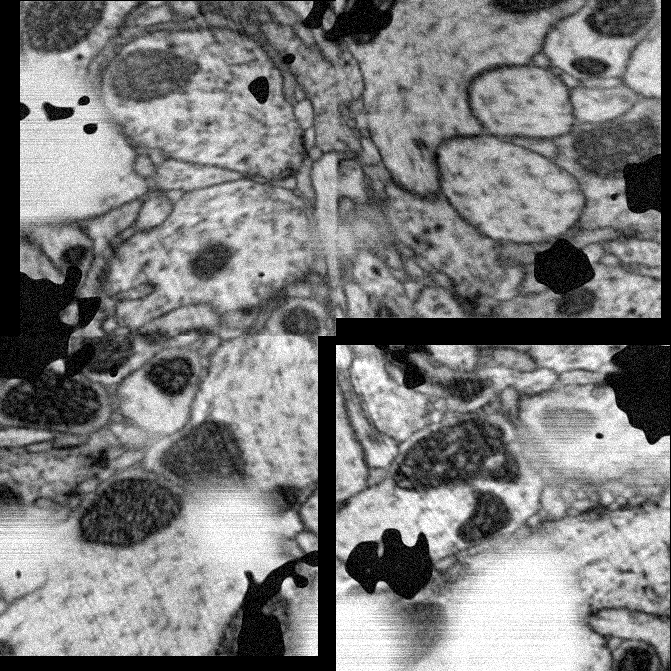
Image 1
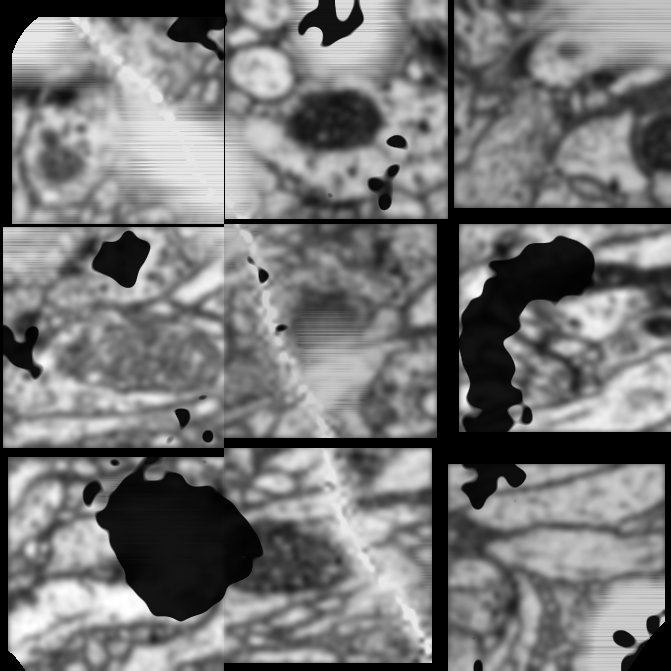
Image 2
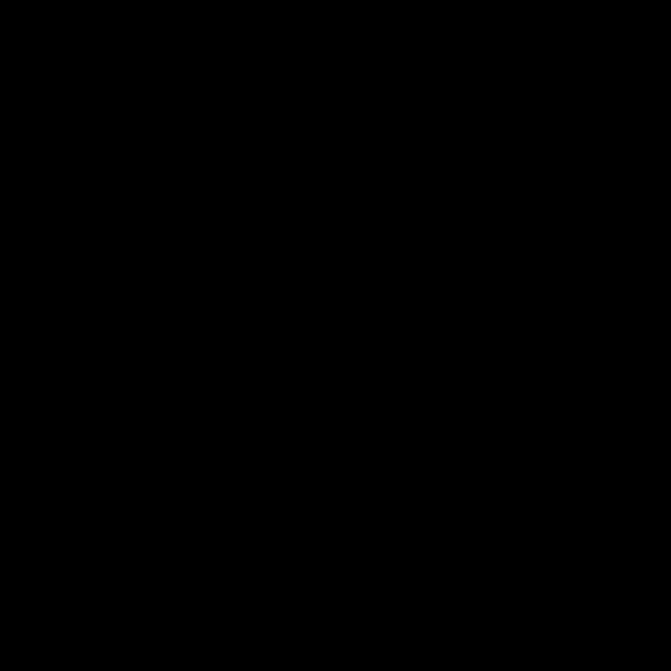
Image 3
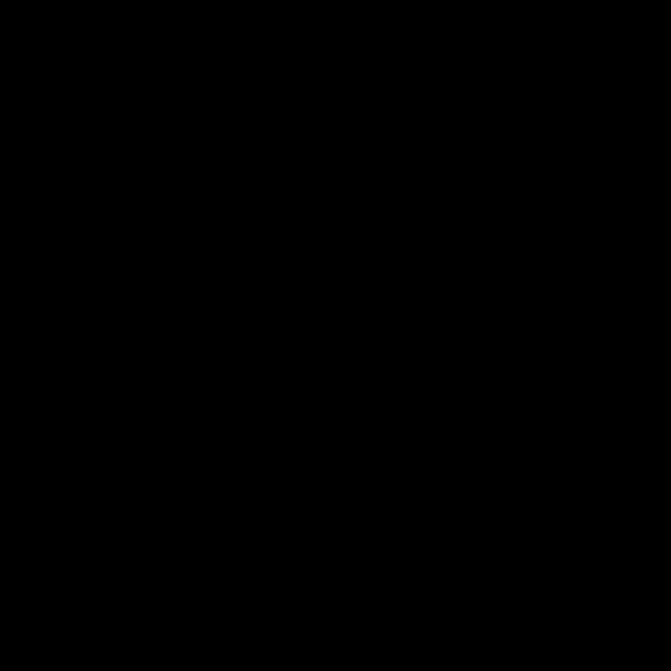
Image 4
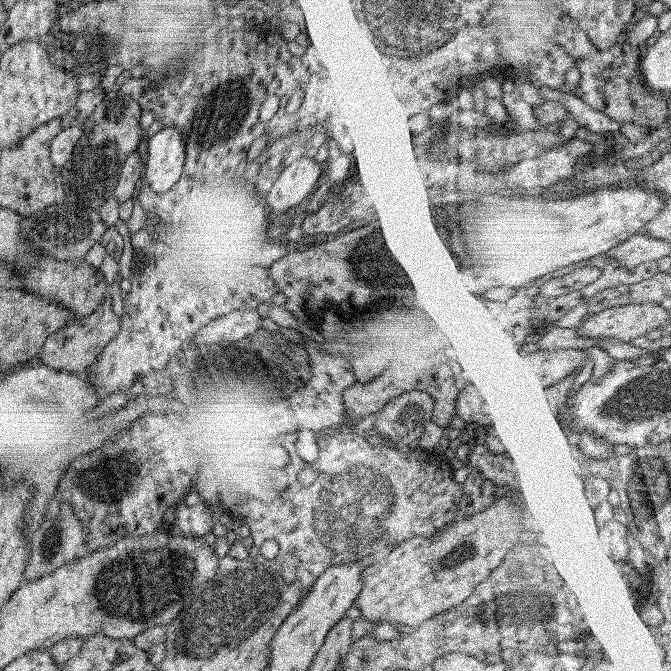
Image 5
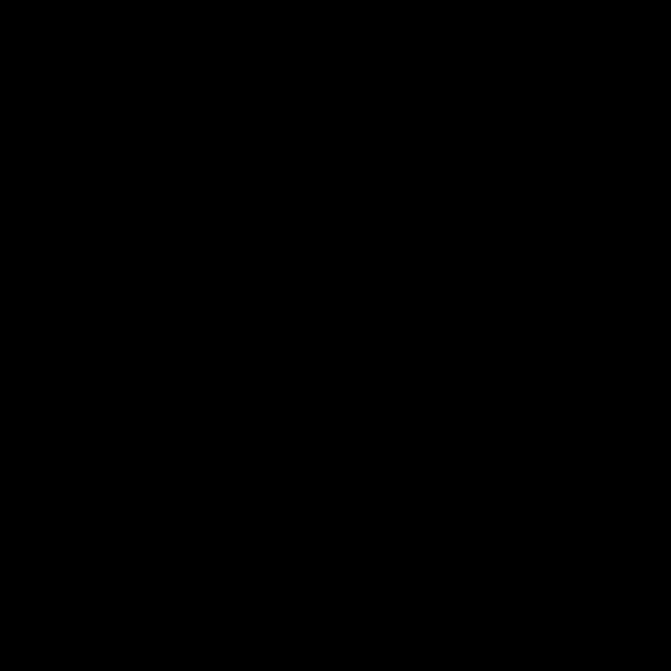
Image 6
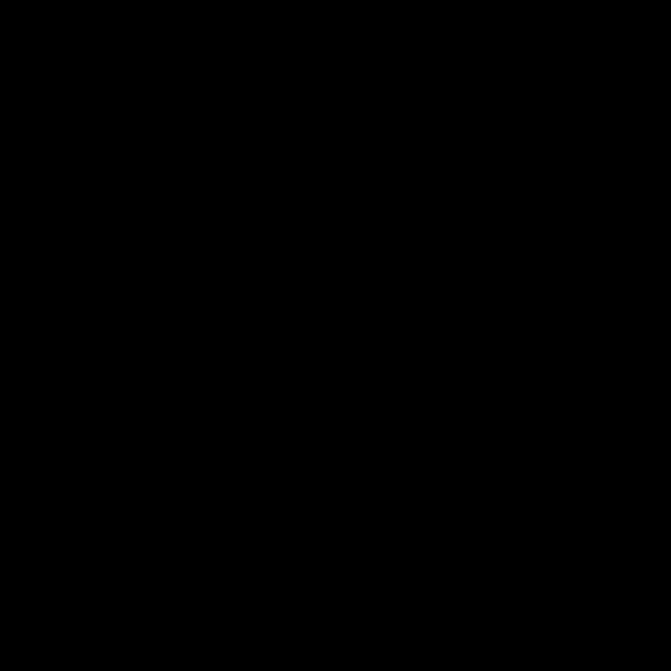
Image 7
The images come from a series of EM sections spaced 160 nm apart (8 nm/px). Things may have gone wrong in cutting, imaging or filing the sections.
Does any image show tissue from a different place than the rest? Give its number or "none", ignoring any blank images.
1

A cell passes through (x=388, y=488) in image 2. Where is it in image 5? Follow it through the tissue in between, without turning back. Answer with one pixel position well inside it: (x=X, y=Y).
(x=141, y=585)

